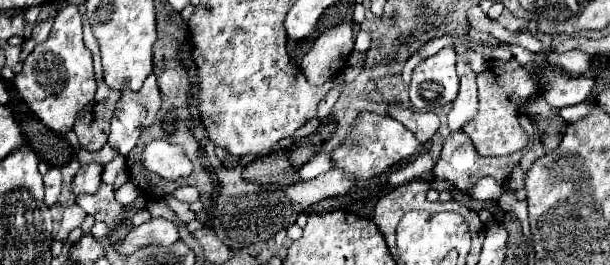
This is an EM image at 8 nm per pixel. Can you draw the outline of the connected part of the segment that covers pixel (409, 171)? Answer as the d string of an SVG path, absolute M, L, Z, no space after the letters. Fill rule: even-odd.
M431 154L417 156L413 162L409 162L409 164L401 166L399 170L391 172L391 174L389 174L389 184L393 184L393 186L401 186L401 184L405 184L405 182L409 182L409 180L423 178L423 176L431 174L433 166L435 166L435 160L433 160Z

